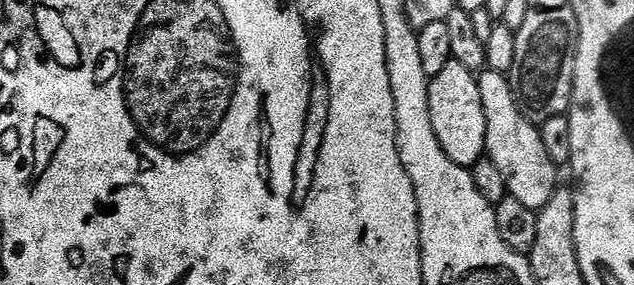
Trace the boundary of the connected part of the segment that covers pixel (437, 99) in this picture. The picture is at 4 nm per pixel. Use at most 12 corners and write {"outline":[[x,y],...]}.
{"outline":[[450,63],[428,87],[430,123],[449,161],[486,157],[480,82]]}

